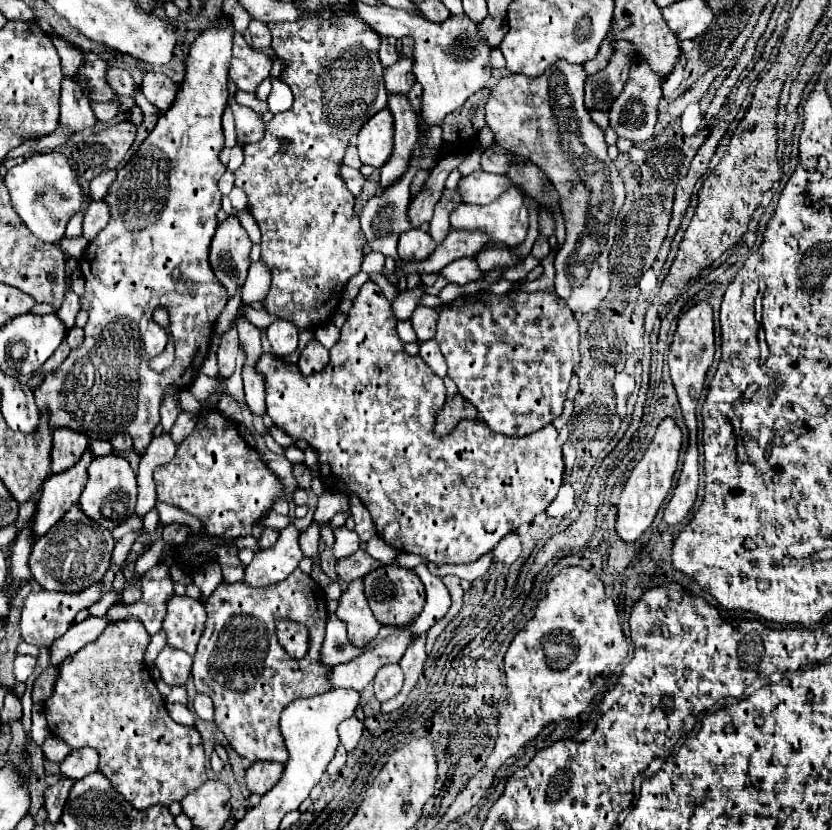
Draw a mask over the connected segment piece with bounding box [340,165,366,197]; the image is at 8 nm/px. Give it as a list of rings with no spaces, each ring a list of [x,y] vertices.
[[[340,165],[340,177],[344,179],[346,187],[350,189],[350,193],[356,197],[360,195],[362,191],[362,185],[364,185],[364,175],[358,171],[358,169],[352,169],[352,167],[346,167],[346,165]]]

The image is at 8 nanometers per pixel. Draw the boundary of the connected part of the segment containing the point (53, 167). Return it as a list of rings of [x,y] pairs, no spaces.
[[[40,153],[8,169],[4,183],[10,191],[12,205],[28,229],[44,243],[58,243],[64,237],[70,217],[84,207],[82,189],[74,177],[72,165],[62,153]]]

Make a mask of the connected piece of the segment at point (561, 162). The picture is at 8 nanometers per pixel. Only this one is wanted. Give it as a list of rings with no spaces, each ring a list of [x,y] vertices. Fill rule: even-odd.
[[[554,63],[540,79],[528,79],[526,75],[506,75],[496,85],[490,87],[490,95],[484,105],[486,123],[494,133],[494,143],[504,147],[514,155],[522,155],[544,169],[554,183],[562,213],[566,219],[566,241],[556,253],[556,293],[566,301],[574,313],[588,313],[600,305],[610,289],[610,263],[608,255],[614,245],[614,221],[624,205],[624,183],[608,157],[608,145],[604,141],[604,131],[592,121],[584,107],[584,81],[586,73],[582,67],[572,67],[570,63]]]

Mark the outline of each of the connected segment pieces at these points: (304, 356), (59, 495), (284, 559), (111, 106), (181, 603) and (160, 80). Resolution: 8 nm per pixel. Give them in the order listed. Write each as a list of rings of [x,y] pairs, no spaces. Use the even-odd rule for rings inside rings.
[[[310,339],[308,345],[300,351],[300,359],[298,359],[298,367],[304,375],[314,375],[318,371],[322,371],[328,365],[328,349],[322,347],[322,343],[318,343],[316,339]]]
[[[88,449],[74,467],[44,481],[44,493],[40,495],[40,511],[36,513],[36,535],[42,537],[44,533],[48,533],[48,529],[56,521],[60,521],[72,505],[78,503],[88,479],[86,469],[94,457],[96,455]]]
[[[290,525],[280,531],[274,547],[258,551],[252,563],[244,569],[244,583],[250,587],[268,587],[286,579],[300,563],[304,553],[300,551],[300,533]]]
[[[90,103],[90,107],[92,107],[94,115],[100,121],[110,121],[110,119],[114,119],[118,115],[118,111],[116,111],[118,105],[116,103]]]
[[[170,595],[166,601],[166,617],[162,629],[168,635],[168,645],[182,649],[190,655],[196,653],[196,645],[204,631],[206,611],[202,601],[188,595]]]
[[[148,71],[142,79],[142,85],[140,85],[142,93],[146,95],[146,99],[158,107],[160,111],[166,111],[172,101],[174,101],[174,95],[178,91],[178,85],[174,81],[170,81],[166,75],[162,73],[154,73],[154,71]]]

